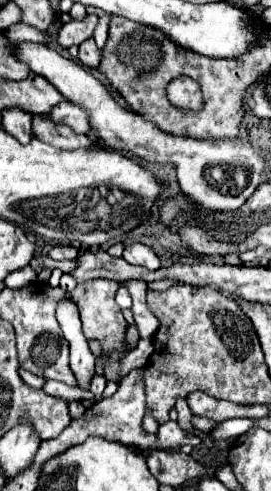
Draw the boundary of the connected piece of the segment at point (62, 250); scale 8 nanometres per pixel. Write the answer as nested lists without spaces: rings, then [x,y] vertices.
[[[55,246],[47,256],[53,260],[67,260],[67,258],[77,258],[79,252],[73,246]]]

